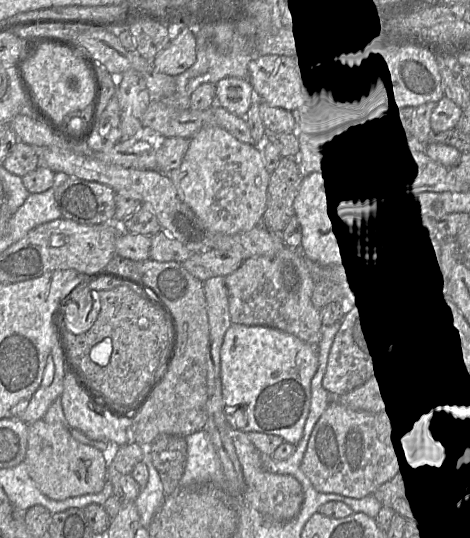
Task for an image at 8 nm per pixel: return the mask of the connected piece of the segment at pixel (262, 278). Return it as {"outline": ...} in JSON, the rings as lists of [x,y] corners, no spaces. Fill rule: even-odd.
{"outline":[[[286,247],[274,257],[254,256],[247,258],[236,271],[225,277],[225,284],[228,291],[232,323],[276,328],[318,347],[323,336],[321,310],[312,303],[312,292],[316,283],[303,264],[303,254],[300,249]]]}

